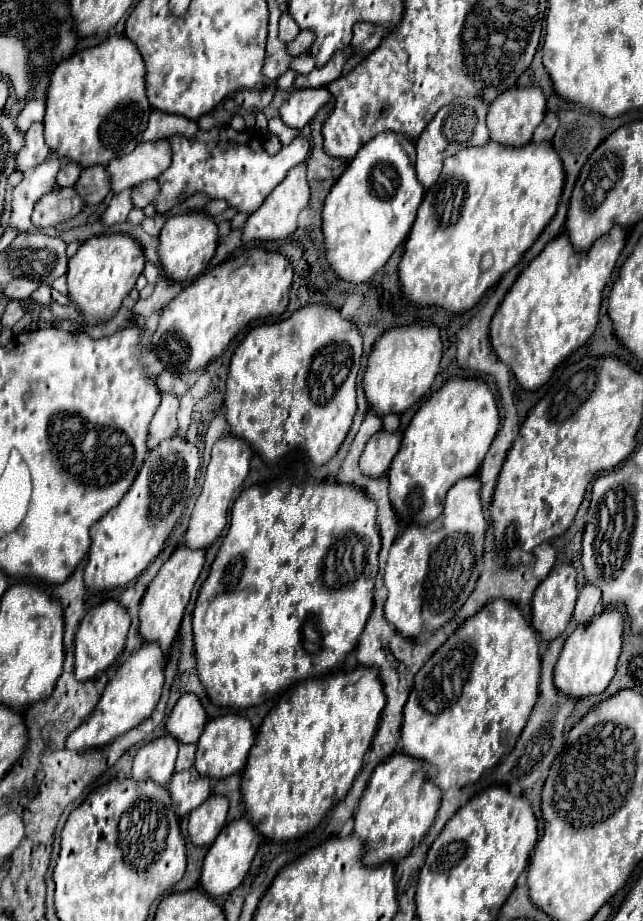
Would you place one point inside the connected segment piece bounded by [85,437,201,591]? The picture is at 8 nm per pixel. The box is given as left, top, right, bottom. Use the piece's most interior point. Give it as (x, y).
(123, 543)

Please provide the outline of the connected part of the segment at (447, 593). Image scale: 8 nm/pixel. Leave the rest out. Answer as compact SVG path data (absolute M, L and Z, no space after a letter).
M471 475L461 481L457 481L443 503L441 515L427 523L427 525L411 525L407 527L401 537L393 543L385 567L385 587L389 591L389 597L385 601L385 619L403 635L409 639L419 637L423 631L437 631L447 621L455 617L455 613L463 607L467 597L473 593L475 583L479 579L479 561L483 557L485 547L485 529L487 521L483 517L481 507L481 481L479 477Z

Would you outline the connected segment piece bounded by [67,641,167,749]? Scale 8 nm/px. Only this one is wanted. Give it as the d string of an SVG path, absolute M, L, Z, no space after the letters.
M153 641L143 643L137 651L133 651L131 657L117 669L113 681L107 683L89 721L85 721L85 725L81 725L75 733L71 733L67 747L83 749L83 747L107 745L115 737L127 733L129 729L133 729L139 723L143 723L145 719L149 719L161 697L161 689L163 689L163 681L165 681L165 675L163 675L165 661L167 659L165 659L161 647L155 645Z

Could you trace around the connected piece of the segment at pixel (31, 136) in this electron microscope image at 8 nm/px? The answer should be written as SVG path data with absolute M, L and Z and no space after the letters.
M33 123L25 133L25 147L17 153L17 167L19 171L27 171L49 157L51 149L45 145L43 137L43 123Z

